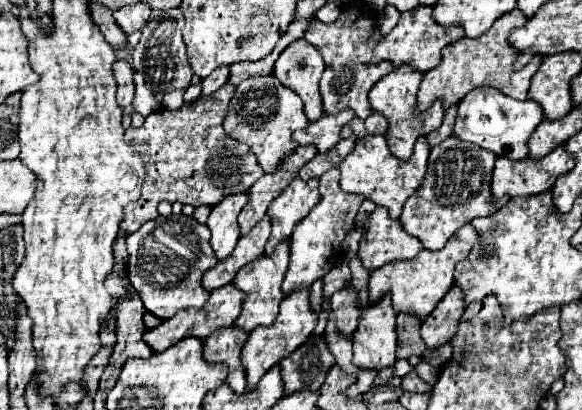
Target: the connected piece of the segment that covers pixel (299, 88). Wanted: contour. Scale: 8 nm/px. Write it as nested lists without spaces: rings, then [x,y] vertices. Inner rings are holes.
[[[298,39],[290,43],[274,65],[274,75],[282,85],[290,87],[304,101],[306,117],[310,121],[318,119],[322,109],[322,99],[318,91],[318,83],[324,71],[324,61],[318,49],[314,49],[306,39]]]

